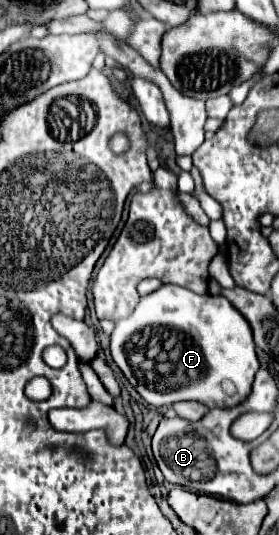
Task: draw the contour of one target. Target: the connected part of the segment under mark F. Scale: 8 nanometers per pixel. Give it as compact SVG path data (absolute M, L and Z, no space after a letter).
M162 285L154 293L140 299L136 309L116 323L110 351L114 363L122 369L132 387L154 407L172 405L176 401L198 401L206 407L236 407L252 389L256 371L260 369L252 341L252 329L228 299L210 293L198 295L178 285Z

